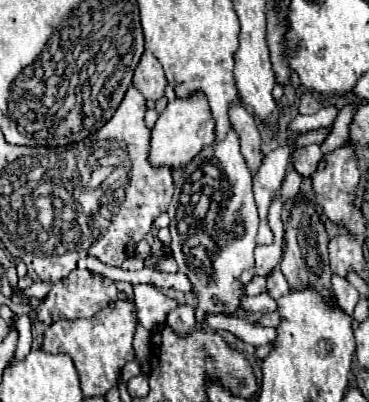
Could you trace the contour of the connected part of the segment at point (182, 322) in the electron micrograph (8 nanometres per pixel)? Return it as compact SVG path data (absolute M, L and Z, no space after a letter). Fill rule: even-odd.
M179 305L169 311L167 325L177 331L177 335L191 335L195 331L195 311L191 305Z

